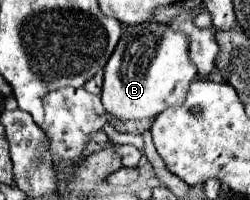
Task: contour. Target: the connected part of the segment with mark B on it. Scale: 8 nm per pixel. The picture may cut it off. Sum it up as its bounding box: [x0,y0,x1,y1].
[102,21,198,119]

